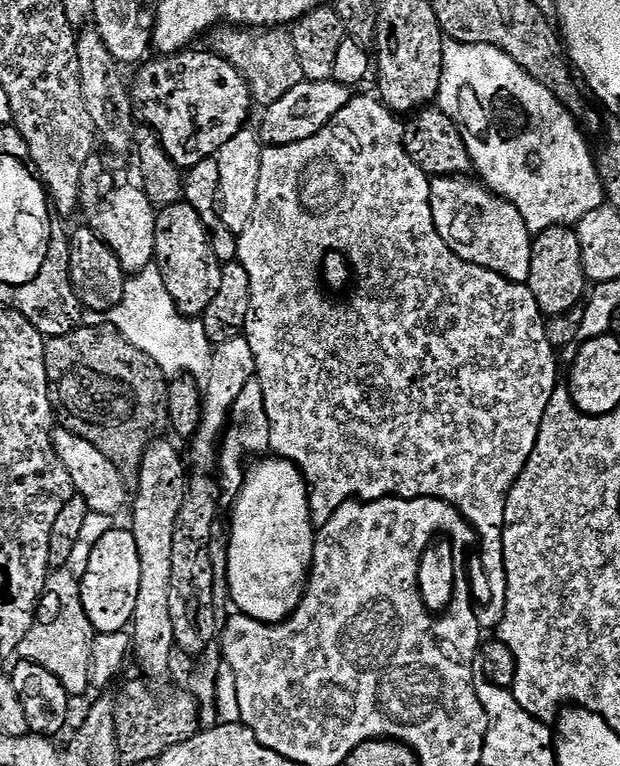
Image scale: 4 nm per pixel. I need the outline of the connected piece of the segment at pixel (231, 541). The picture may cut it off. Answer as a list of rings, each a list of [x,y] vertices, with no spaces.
[[[268,458],[257,459],[255,461],[257,464],[254,465],[255,463],[253,463],[245,471],[242,490],[234,498],[233,504],[236,505],[232,508],[232,533],[228,536],[228,592],[232,595],[233,602],[236,603],[235,611],[237,613],[246,615],[252,620],[257,620],[259,624],[280,624],[283,620],[287,620],[291,616],[292,611],[300,605],[304,597],[304,590],[308,586],[312,570],[317,529],[312,523],[312,511],[308,505],[308,483],[305,482],[299,466],[281,458],[271,458],[272,460],[264,459]]]

